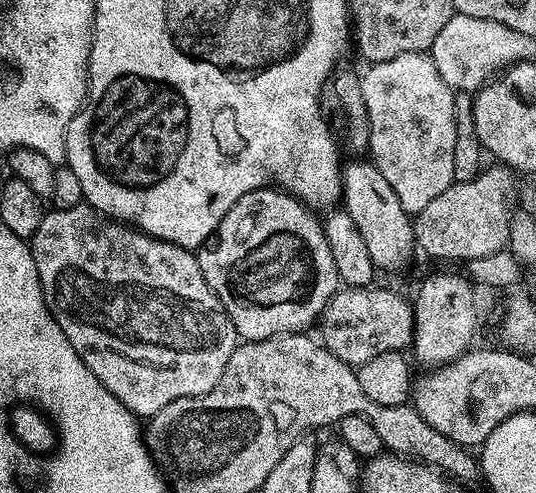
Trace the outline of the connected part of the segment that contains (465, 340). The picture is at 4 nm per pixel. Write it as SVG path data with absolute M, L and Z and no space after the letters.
M445 268L442 274L433 274L417 290L417 299L412 299L413 307L413 344L411 354L425 368L436 368L453 362L474 345L473 337L477 334L477 294L474 283L464 273L452 274L452 269Z

